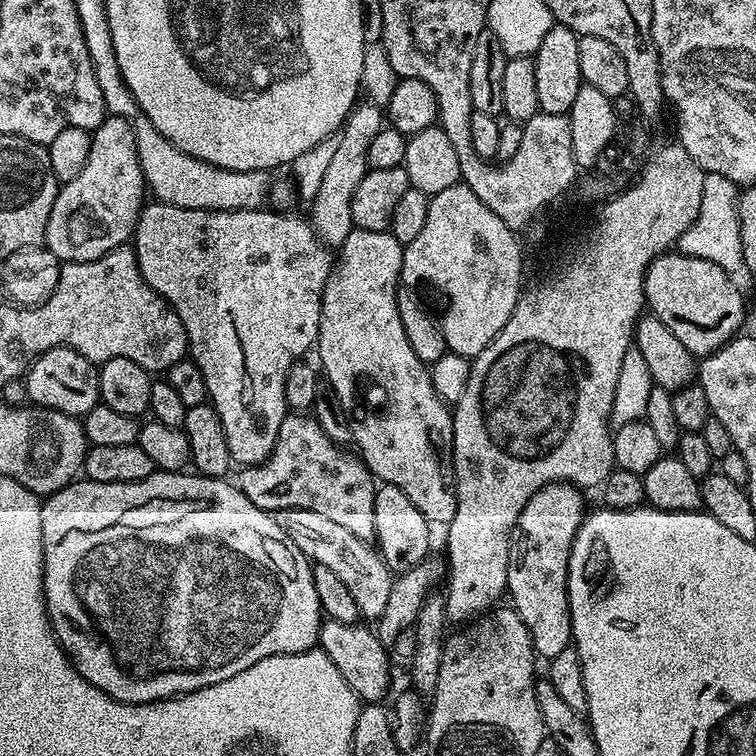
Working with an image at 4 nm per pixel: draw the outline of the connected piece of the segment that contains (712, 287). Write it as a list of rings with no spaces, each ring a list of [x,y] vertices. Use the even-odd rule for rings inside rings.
[[[669,250],[654,258],[644,275],[644,298],[651,315],[656,316],[697,358],[716,352],[741,331],[744,324],[744,296],[733,277],[722,266],[706,258],[686,256]]]

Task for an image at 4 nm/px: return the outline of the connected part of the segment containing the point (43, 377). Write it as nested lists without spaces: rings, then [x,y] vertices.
[[[73,348],[46,350],[28,367],[22,385],[37,408],[49,408],[67,416],[83,418],[90,409],[100,403],[100,374],[97,365]]]

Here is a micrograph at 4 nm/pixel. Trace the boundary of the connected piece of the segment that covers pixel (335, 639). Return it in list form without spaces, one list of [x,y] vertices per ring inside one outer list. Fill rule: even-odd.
[[[325,619],[320,626],[319,651],[324,652],[338,666],[338,674],[346,678],[350,690],[364,702],[380,702],[392,684],[392,664],[389,649],[379,640],[377,633],[363,623],[343,624]]]

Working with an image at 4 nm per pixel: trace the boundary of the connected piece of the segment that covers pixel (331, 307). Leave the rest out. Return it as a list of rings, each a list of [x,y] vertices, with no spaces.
[[[357,228],[348,237],[346,242],[340,245],[338,255],[332,265],[332,272],[328,275],[328,281],[322,294],[320,303],[320,335],[316,337],[315,351],[320,351],[319,371],[323,379],[332,388],[333,394],[338,398],[342,412],[348,416],[349,429],[353,431],[351,443],[365,466],[371,470],[373,477],[380,484],[393,484],[422,510],[429,525],[446,526],[454,518],[456,509],[456,486],[452,479],[452,412],[449,405],[441,400],[432,385],[431,371],[421,362],[418,354],[414,354],[410,347],[410,341],[406,338],[406,330],[402,330],[402,318],[398,318],[398,302],[396,301],[396,290],[401,283],[400,271],[402,270],[402,258],[404,257],[404,245],[392,237],[391,231],[379,232],[378,230],[362,230]]]

